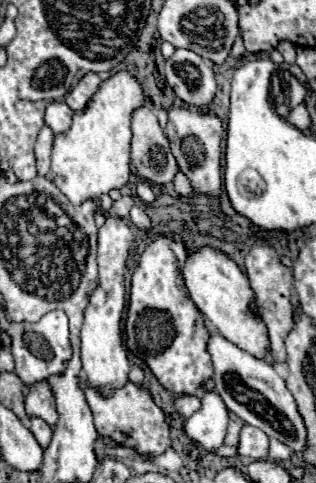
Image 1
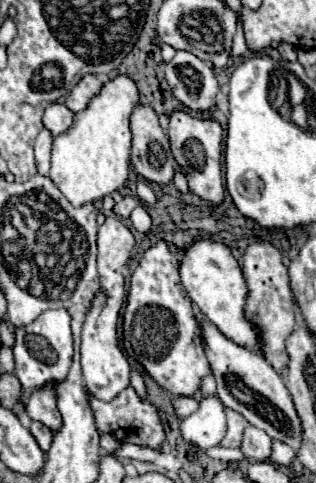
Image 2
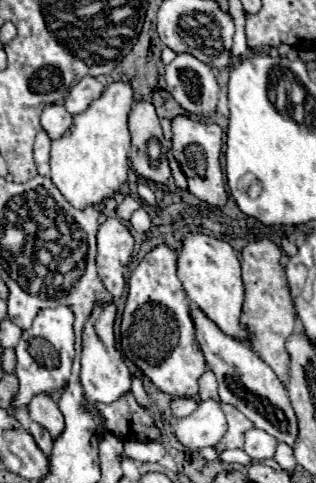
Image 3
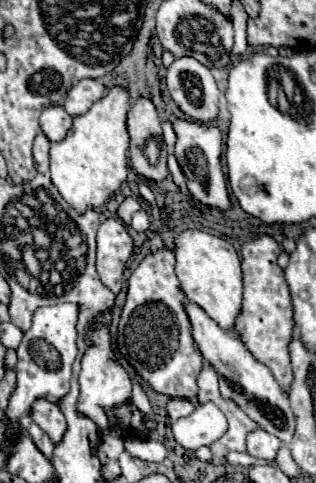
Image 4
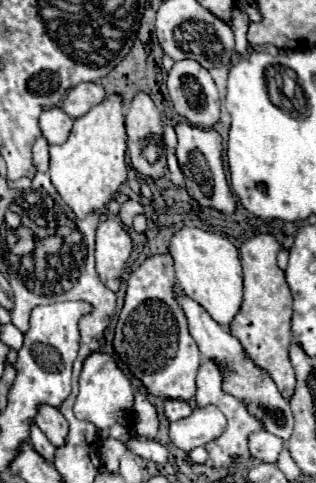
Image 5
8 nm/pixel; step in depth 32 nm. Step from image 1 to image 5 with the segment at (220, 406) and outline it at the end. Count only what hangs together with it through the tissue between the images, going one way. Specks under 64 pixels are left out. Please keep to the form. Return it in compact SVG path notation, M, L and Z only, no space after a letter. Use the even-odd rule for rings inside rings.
M194 408L188 418L168 426L168 438L176 448L188 452L196 446L204 446L208 440L214 440L222 430L224 414L218 408Z

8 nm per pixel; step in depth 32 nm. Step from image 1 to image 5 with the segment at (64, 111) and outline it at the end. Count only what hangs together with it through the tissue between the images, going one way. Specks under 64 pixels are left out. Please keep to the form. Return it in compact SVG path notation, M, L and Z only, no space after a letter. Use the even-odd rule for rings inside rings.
M50 108L40 116L40 130L48 144L64 144L72 130L72 118L60 108Z

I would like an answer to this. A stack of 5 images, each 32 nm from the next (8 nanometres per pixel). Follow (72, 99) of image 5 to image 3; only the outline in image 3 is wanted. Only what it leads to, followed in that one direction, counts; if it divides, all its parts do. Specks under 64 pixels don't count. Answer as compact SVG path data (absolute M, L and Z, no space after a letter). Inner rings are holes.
M86 76L84 80L80 80L68 94L66 98L66 110L74 116L74 114L80 114L84 112L96 98L102 96L104 92L104 82L100 82L98 78L92 78L92 76Z

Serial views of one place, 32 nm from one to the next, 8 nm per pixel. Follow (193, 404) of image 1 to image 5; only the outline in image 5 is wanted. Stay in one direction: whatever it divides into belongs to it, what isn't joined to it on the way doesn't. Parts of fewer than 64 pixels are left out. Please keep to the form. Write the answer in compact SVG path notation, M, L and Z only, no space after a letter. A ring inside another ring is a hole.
M166 400L164 402L164 416L168 418L168 422L176 422L190 414L192 414L192 408L184 400Z

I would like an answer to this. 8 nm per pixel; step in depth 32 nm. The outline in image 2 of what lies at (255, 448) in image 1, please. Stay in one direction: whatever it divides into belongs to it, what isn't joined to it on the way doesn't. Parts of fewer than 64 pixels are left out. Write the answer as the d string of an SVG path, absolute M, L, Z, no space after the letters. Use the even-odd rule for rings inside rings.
M250 426L244 432L242 452L248 458L254 458L254 462L264 462L272 454L272 438L264 430L258 430L258 428Z

